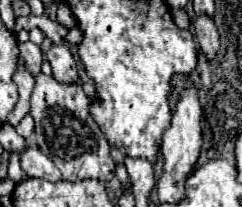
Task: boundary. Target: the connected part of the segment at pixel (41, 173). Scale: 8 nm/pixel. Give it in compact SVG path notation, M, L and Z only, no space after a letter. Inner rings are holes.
M25 147L23 157L21 157L21 167L29 177L41 177L41 179L47 179L47 181L59 181L61 179L61 171L39 149Z

